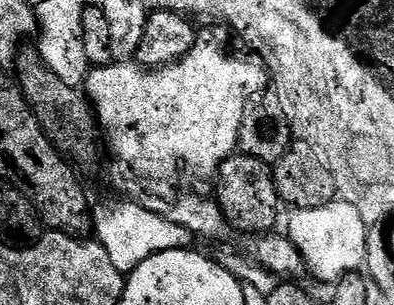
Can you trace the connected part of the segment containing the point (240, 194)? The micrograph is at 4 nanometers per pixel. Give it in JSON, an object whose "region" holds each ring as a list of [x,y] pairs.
{"region":[[[236,152],[219,166],[218,182],[217,201],[232,231],[240,230],[243,234],[251,234],[250,236],[262,236],[278,227],[275,225],[279,222],[281,203],[274,171],[270,165],[255,157]]]}

